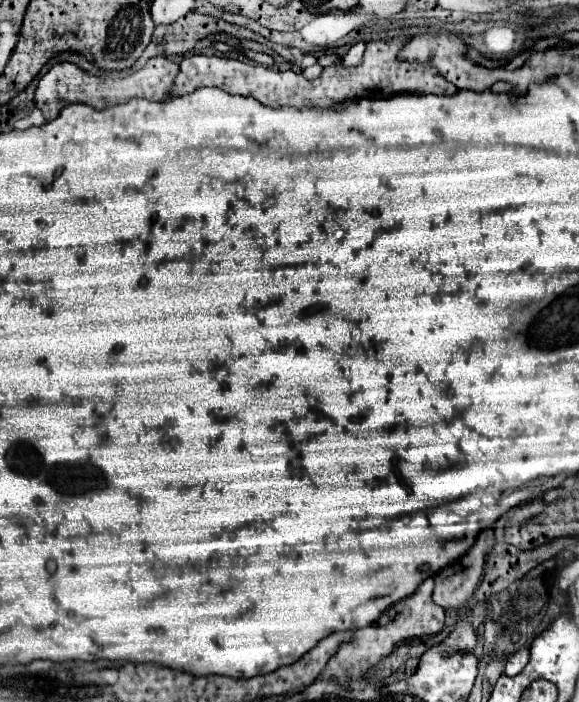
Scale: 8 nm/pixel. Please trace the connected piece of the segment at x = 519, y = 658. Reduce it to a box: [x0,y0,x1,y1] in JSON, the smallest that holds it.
[504,647,530,673]

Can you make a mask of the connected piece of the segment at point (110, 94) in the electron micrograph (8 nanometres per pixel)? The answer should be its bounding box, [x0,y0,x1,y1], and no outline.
[34,55,178,121]

